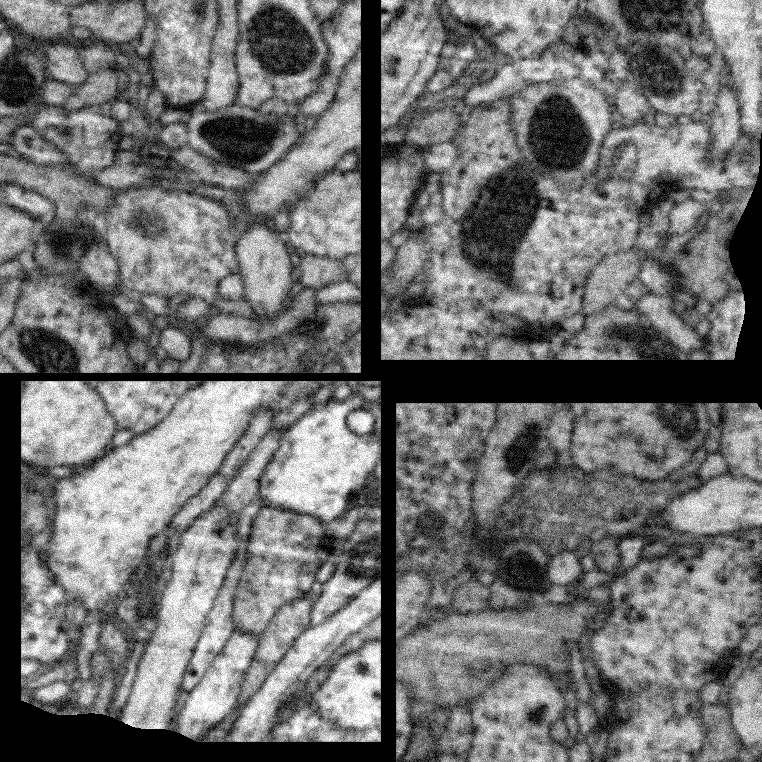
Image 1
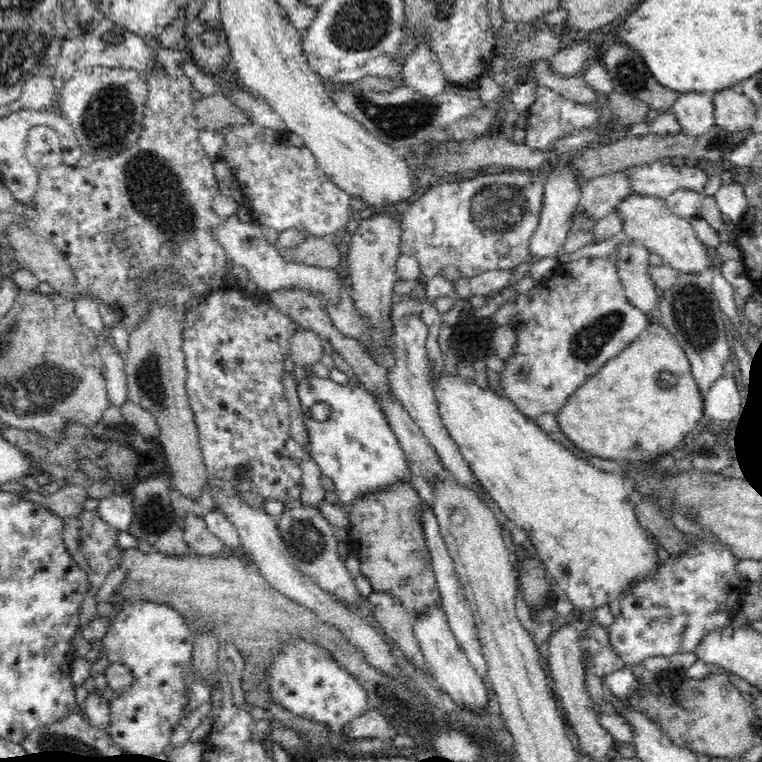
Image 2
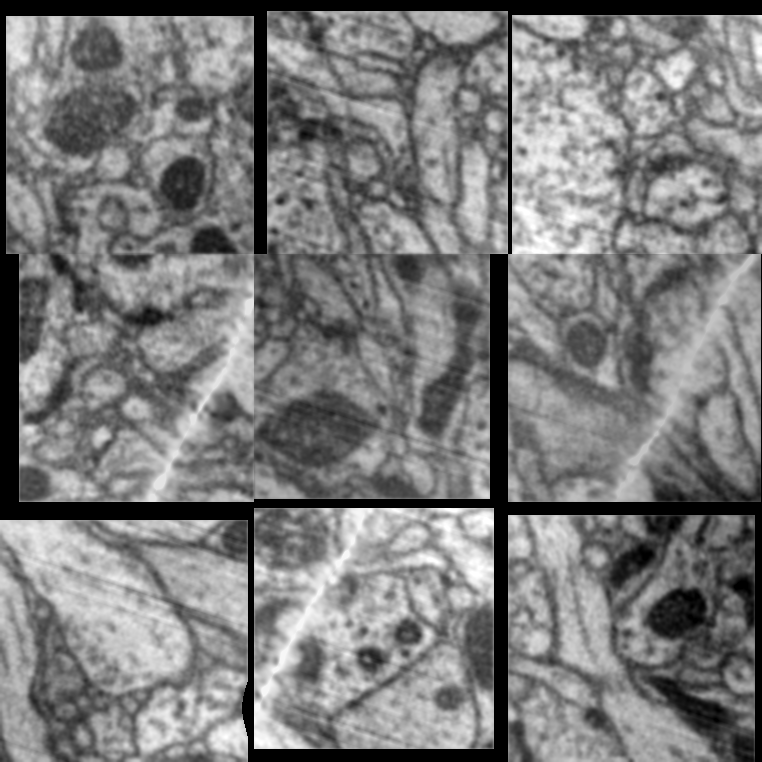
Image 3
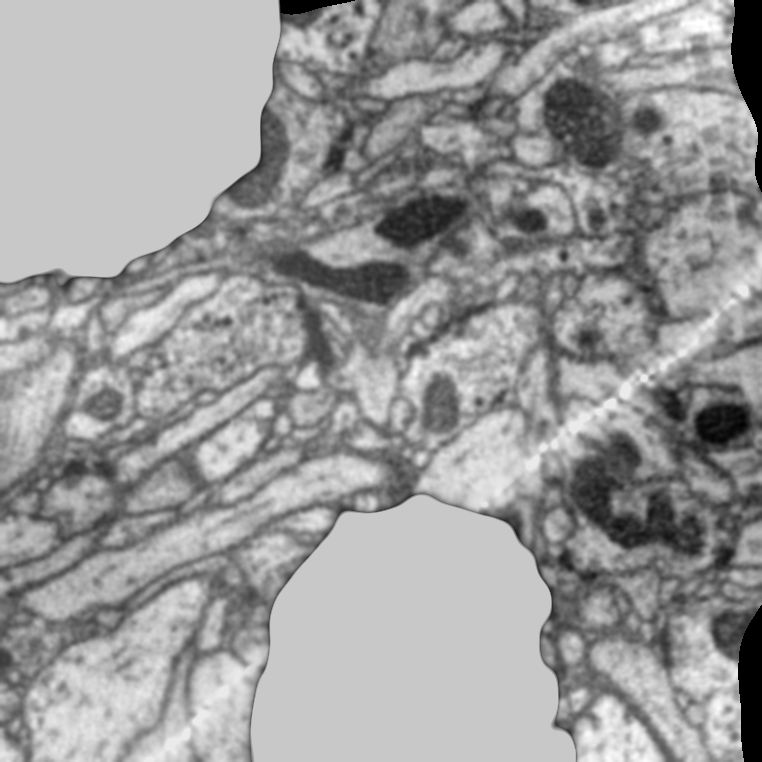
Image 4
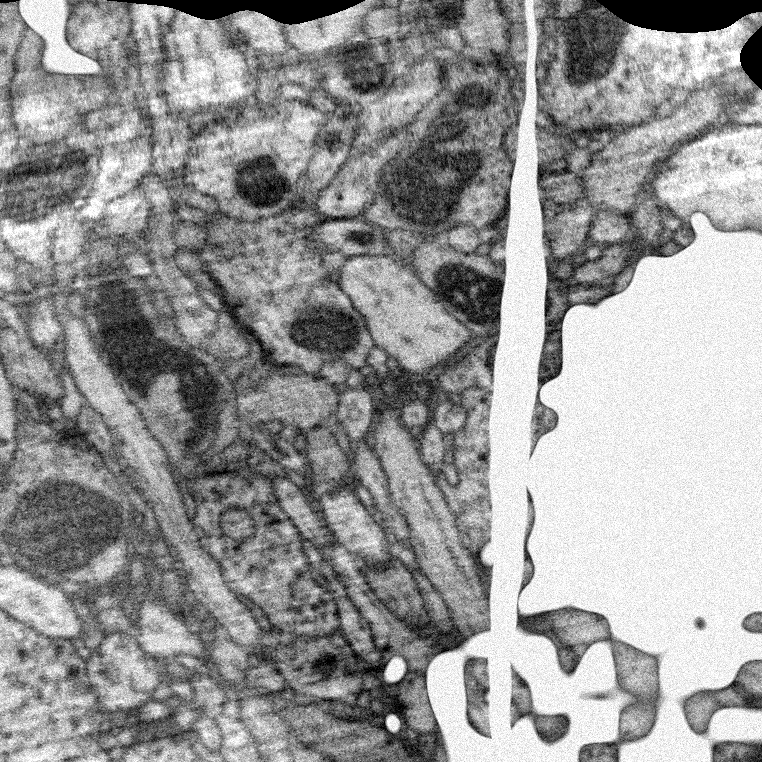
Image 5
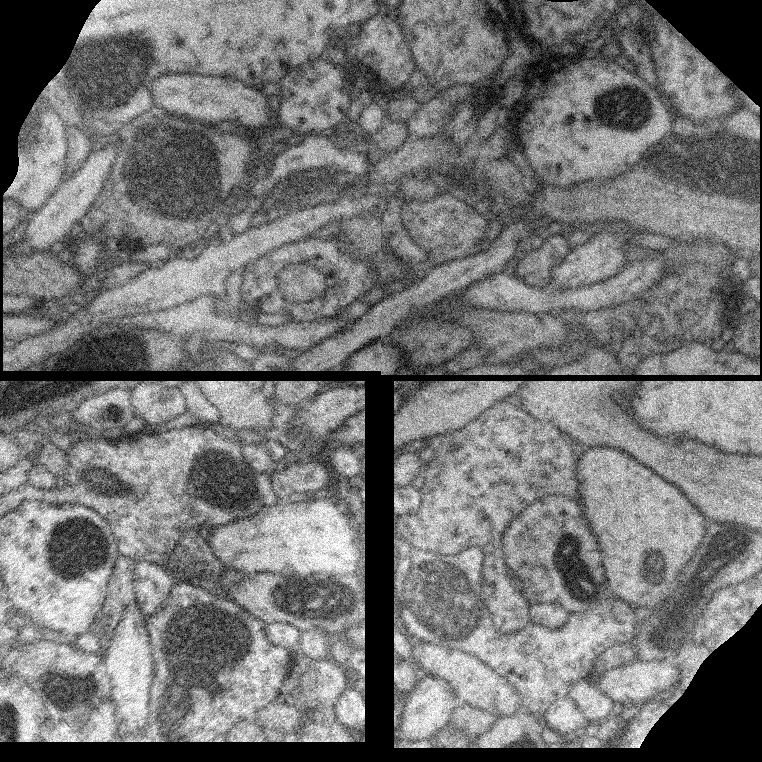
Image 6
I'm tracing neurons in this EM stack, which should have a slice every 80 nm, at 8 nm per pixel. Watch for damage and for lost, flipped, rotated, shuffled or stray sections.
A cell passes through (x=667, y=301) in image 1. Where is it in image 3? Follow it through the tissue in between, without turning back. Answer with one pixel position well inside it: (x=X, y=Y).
(x=274, y=352)

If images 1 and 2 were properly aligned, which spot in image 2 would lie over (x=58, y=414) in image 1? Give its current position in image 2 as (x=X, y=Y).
(x=622, y=409)

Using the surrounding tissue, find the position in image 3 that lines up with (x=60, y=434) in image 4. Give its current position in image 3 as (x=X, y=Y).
(x=610, y=384)

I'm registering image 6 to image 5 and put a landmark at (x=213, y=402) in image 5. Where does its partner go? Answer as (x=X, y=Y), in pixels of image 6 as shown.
(x=206, y=360)

